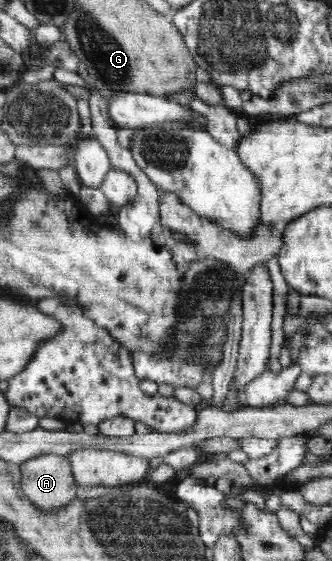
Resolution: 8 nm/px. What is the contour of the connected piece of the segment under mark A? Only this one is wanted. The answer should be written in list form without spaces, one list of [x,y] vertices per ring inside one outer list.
[[[40,455],[21,465],[21,489],[36,508],[51,512],[66,507],[74,499],[79,488],[73,480],[70,460],[66,456]]]

